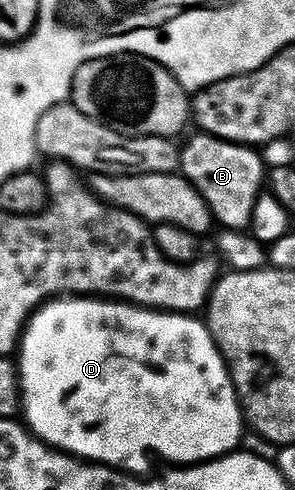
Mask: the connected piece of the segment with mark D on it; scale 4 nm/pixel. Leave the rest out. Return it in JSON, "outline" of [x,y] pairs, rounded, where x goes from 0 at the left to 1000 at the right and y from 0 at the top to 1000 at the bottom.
{"outline":[[[217,604],[159,612],[139,629],[115,631],[68,680],[54,749],[68,786],[68,841],[71,847],[88,847],[85,871],[173,914],[193,914],[281,941],[383,951],[441,967],[481,967],[498,961],[495,922],[525,922],[529,929],[576,939],[563,943],[586,943],[603,951],[641,951],[719,939],[729,931],[763,931],[810,912],[807,896],[820,890],[820,873],[827,876],[827,843],[793,798],[793,782],[780,778],[780,755],[766,737],[725,704],[712,671],[668,643],[556,637],[407,612],[312,604]]]}

